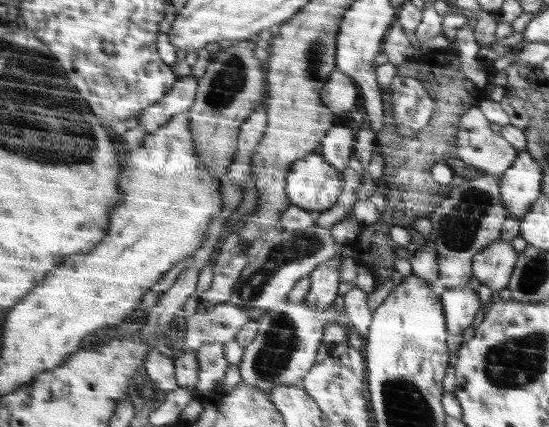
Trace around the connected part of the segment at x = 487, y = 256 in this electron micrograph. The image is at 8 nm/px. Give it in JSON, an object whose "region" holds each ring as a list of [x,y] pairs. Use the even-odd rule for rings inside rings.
{"region":[[[498,237],[498,240],[494,240],[474,256],[473,275],[482,285],[492,289],[492,292],[500,292],[509,284],[519,256],[511,243]]]}

